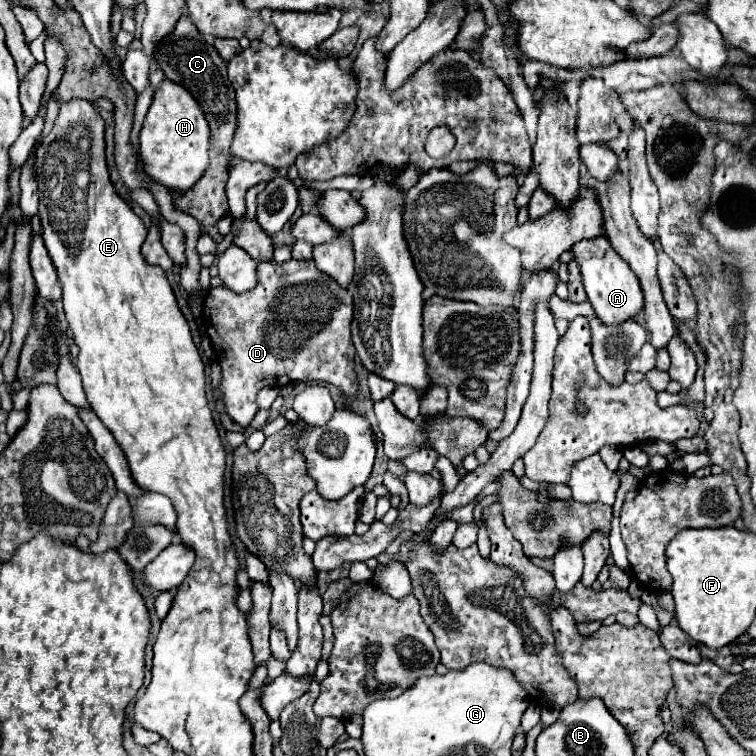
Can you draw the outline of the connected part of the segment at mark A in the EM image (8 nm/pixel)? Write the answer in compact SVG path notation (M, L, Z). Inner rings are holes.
M599 237L599 239L579 241L577 245L573 245L571 253L573 253L573 259L579 263L589 303L593 305L597 317L605 325L615 325L625 319L631 319L643 309L643 293L641 293L637 275L629 269L629 263L615 253L615 249L607 239Z

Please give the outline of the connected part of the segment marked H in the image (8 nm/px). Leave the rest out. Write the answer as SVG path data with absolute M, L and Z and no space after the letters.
M163 81L153 95L153 103L139 133L139 157L145 163L145 173L155 183L161 183L171 191L185 193L205 173L209 165L207 149L209 125L201 107L181 85Z

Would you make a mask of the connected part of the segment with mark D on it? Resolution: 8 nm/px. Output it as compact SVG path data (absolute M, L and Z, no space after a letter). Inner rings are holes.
M265 261L259 265L259 283L255 289L247 293L233 293L227 287L215 287L205 293L203 299L203 319L209 331L209 339L213 341L215 355L223 369L223 403L227 407L227 415L239 423L241 427L249 427L257 407L257 391L265 385L279 387L281 375L291 375L291 383L295 381L319 381L331 383L341 389L347 397L357 397L357 377L353 369L355 349L351 345L351 317L353 317L353 301L351 293L345 287L339 287L333 277L317 271L315 261L287 261L283 265L275 265ZM311 327L311 335L303 335L303 329Z

